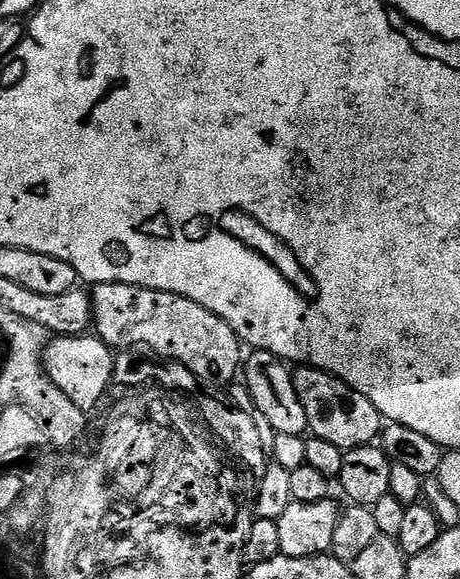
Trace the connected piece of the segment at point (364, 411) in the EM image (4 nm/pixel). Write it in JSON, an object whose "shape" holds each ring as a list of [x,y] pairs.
{"shape":[[[296,366],[291,380],[305,409],[307,431],[314,438],[329,441],[344,452],[358,447],[370,447],[378,440],[385,420],[373,405],[373,401],[369,401],[369,397],[345,385],[345,381],[341,381],[336,375],[330,375],[328,371],[316,367]]]}

